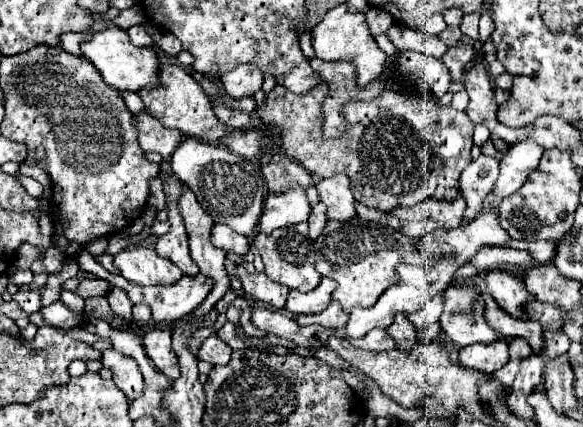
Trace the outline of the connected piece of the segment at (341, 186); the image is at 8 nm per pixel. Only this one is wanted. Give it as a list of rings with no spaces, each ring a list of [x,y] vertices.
[[[335,174],[331,178],[323,178],[315,184],[319,192],[319,200],[327,206],[329,220],[349,220],[355,212],[355,198],[349,188],[349,178],[345,174]]]

